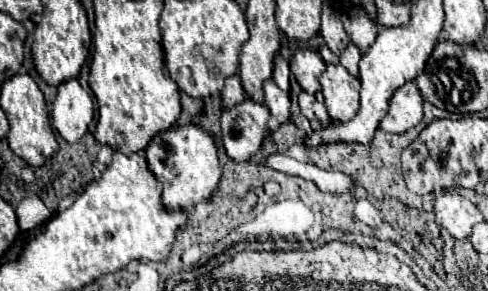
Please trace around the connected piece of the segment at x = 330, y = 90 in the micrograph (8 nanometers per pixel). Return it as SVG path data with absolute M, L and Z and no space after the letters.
M328 65L320 75L324 105L334 121L346 123L360 109L360 81L340 65Z

